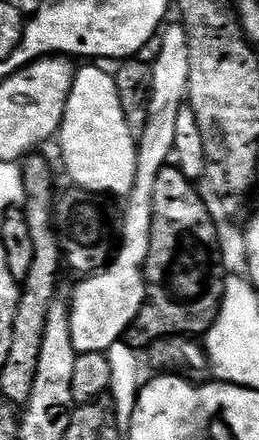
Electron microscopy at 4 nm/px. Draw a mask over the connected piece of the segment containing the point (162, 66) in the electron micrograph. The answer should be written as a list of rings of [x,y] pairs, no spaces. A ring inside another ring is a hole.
[[[169,24],[163,30],[159,38],[160,50],[156,53],[156,61],[151,62],[152,98],[146,127],[136,146],[138,167],[134,187],[126,198],[128,206],[124,209],[124,237],[122,233],[118,252],[113,256],[110,264],[99,273],[77,280],[80,282],[73,287],[72,297],[70,296],[68,301],[70,339],[77,354],[107,353],[110,346],[118,343],[131,330],[136,316],[144,306],[146,296],[144,264],[150,251],[154,179],[158,179],[158,171],[162,171],[172,157],[174,130],[178,127],[178,111],[186,108],[190,79],[190,43],[183,24],[175,24],[172,26]]]

